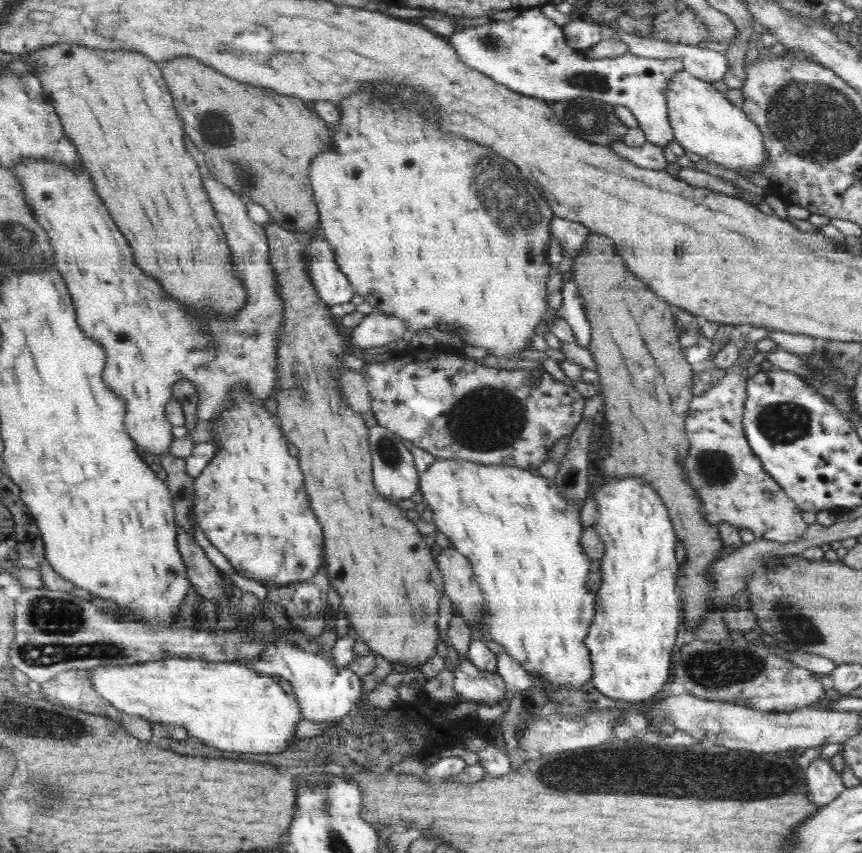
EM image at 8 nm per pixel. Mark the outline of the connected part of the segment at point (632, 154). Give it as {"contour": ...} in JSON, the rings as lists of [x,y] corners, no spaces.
{"contour":[[[623,141],[610,143],[609,147],[616,154],[622,155],[628,162],[635,163],[636,166],[649,168],[652,170],[662,170],[667,166],[666,157],[662,149],[664,146],[647,142],[640,147],[630,147]]]}

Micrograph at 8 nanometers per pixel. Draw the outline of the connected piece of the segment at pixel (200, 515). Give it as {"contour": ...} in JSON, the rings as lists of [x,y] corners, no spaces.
{"contour":[[[234,388],[231,392],[235,406],[223,413],[214,424],[214,443],[218,445],[218,454],[195,479],[193,512],[197,524],[240,576],[253,578],[263,584],[275,582],[292,585],[307,581],[325,562],[325,538],[308,502],[308,491],[305,489],[304,474],[299,468],[299,459],[288,453],[289,441],[274,422],[278,418],[270,418],[272,414],[258,406],[262,400],[254,400],[247,388]]]}

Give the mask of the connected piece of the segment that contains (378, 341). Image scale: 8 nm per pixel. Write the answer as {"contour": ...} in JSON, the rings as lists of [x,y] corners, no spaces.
{"contour":[[[374,312],[364,315],[362,321],[352,327],[348,334],[348,342],[352,348],[367,350],[375,347],[382,347],[402,338],[406,329],[405,322],[394,316]]]}

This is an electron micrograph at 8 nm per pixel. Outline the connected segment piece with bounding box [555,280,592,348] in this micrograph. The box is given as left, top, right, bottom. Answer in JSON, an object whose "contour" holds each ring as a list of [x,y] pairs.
{"contour":[[[570,280],[562,286],[562,306],[555,312],[572,327],[573,334],[577,338],[578,346],[588,347],[591,340],[592,327],[586,317],[584,305],[581,304],[580,289],[576,283]]]}

